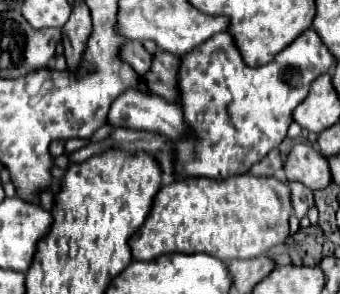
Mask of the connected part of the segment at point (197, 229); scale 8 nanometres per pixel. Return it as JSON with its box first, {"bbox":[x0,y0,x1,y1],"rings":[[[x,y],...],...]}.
{"bbox":[128,174,290,262],"rings":[[[238,174],[226,180],[204,176],[176,178],[154,196],[146,222],[128,240],[134,260],[154,260],[160,254],[210,254],[222,262],[256,258],[284,244],[290,234],[290,190],[276,178]]]}

